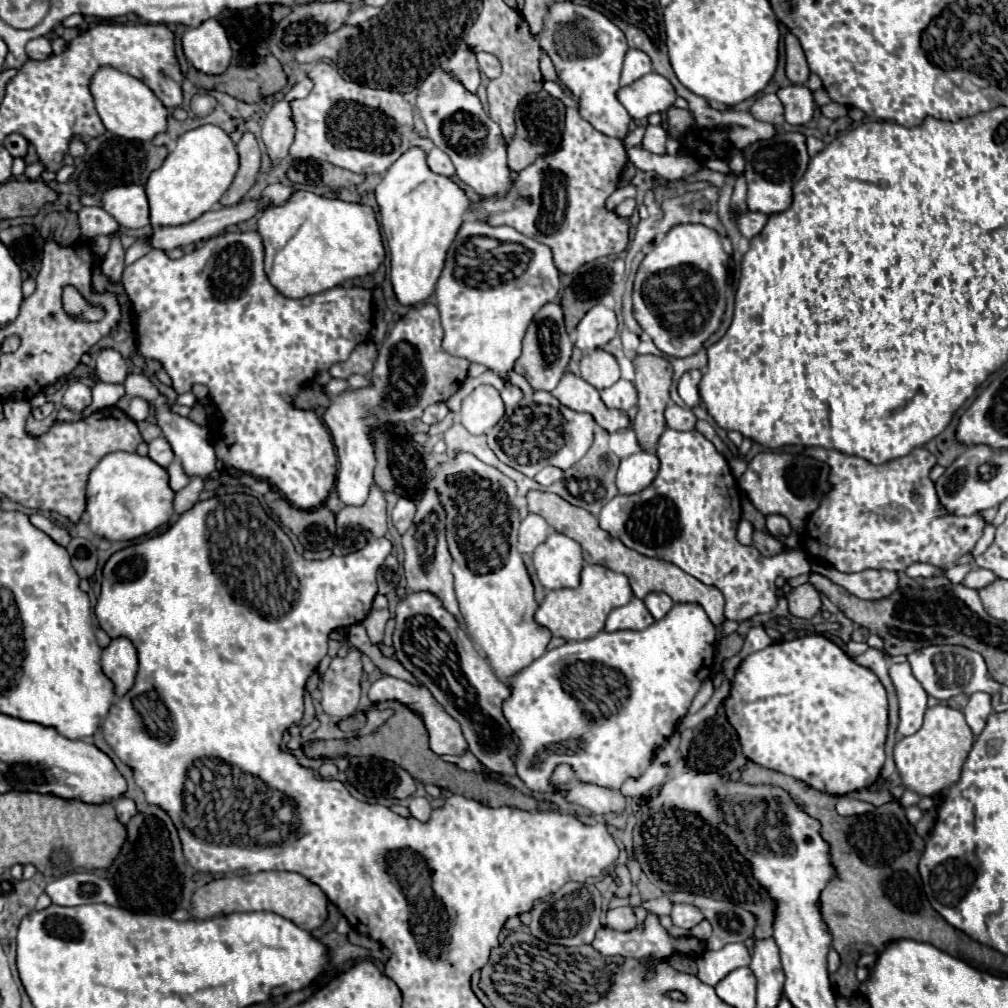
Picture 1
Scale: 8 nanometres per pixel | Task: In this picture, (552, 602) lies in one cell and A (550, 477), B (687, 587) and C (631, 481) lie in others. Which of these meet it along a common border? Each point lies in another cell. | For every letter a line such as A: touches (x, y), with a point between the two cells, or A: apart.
A: apart
B: touches (623, 575)
C: apart

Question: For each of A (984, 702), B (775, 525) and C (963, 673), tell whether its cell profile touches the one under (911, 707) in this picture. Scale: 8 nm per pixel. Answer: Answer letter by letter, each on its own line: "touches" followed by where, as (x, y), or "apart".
A: apart
B: apart
C: touches (917, 679)

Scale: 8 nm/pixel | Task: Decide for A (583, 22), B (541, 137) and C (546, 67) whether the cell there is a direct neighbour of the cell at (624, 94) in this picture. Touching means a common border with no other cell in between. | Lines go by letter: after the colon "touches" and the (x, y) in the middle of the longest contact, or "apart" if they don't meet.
A: touches (621, 103)
B: apart
C: apart

